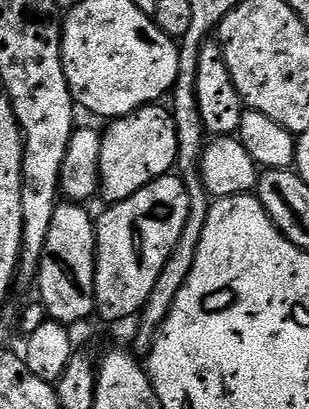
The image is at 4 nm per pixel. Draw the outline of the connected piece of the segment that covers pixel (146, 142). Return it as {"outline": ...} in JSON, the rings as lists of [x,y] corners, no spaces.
{"outline":[[[153,103],[144,105],[134,113],[127,113],[124,117],[117,117],[112,125],[102,133],[102,151],[100,152],[100,187],[99,196],[105,197],[105,202],[115,203],[125,201],[151,181],[159,177],[167,177],[177,168],[176,157],[179,155],[178,135],[175,133],[175,119],[163,104]]]}

